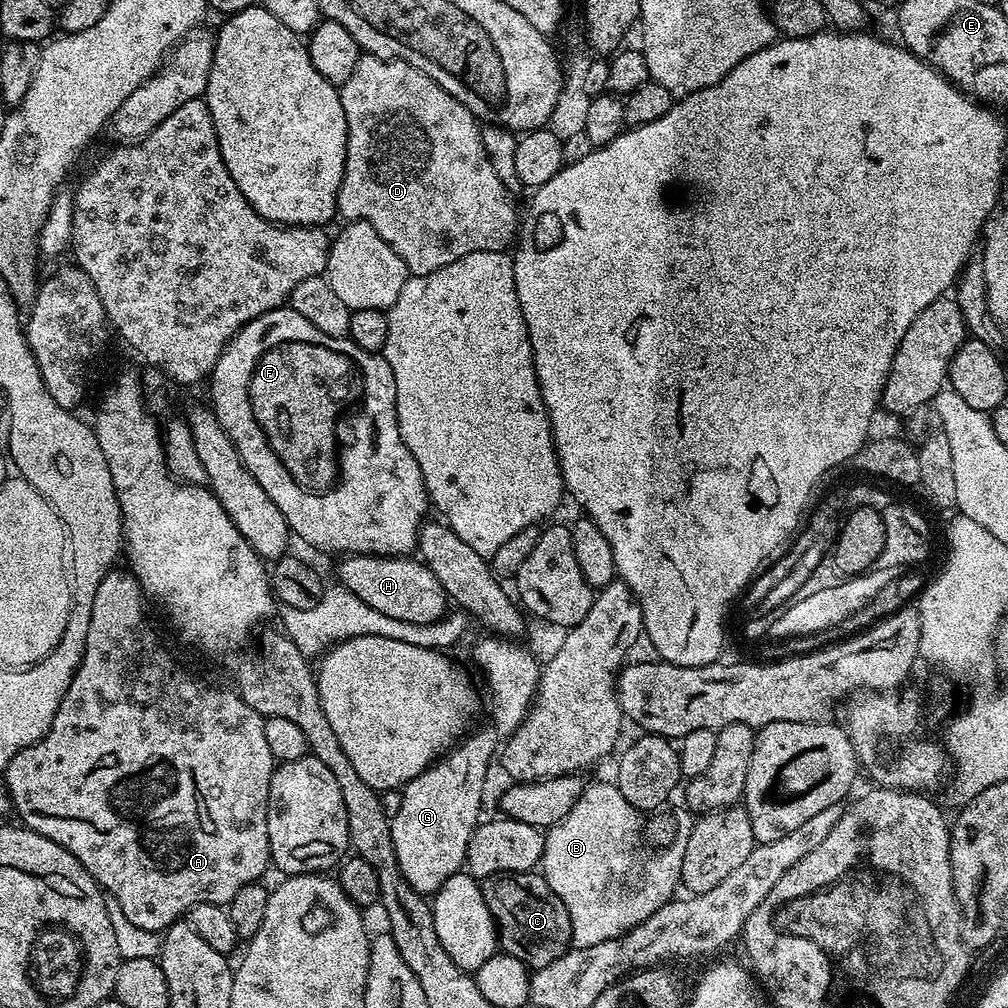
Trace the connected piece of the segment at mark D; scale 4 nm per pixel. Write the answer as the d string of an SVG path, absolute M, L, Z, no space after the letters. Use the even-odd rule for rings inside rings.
M367 54L361 55L358 66L354 66L354 74L350 74L350 78L346 78L346 82L339 85L339 89L342 110L346 110L348 141L346 142L344 177L338 190L336 210L341 217L345 216L343 218L345 221L361 220L374 226L374 230L382 234L384 241L396 251L398 258L402 258L402 262L413 276L430 274L442 266L450 266L450 262L472 254L474 251L505 251L513 247L518 236L518 212L516 216L516 208L512 205L513 197L502 186L498 174L494 174L494 166L490 166L490 158L486 158L486 150L482 146L482 134L480 133L481 121L472 116L470 110L466 110L466 106L458 102L458 98L442 90L442 86L438 86L434 78L422 74L422 70L406 62L383 60Z

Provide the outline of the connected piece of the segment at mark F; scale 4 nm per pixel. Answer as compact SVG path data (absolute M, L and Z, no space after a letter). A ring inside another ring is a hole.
M285 306L254 318L243 330L236 333L236 337L224 347L224 352L214 366L210 377L211 384L210 407L215 412L218 422L222 422L226 434L230 434L250 474L258 478L258 486L262 486L262 490L266 490L266 494L274 498L274 506L282 510L289 529L295 535L297 532L312 548L350 556L408 556L417 551L416 540L420 536L420 525L425 523L427 517L424 515L430 512L430 501L422 478L422 470L418 462L414 462L414 454L410 454L398 430L394 370L390 370L383 355L362 350L362 346L343 336L322 334L318 326L306 322L302 314L298 314L290 306Z

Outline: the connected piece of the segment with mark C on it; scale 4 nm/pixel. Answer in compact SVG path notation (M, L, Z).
M539 871L505 872L501 875L489 876L483 881L484 897L490 914L496 920L499 947L514 958L518 958L530 970L550 966L558 957L567 952L572 942L570 930L570 914L566 914L566 906L562 906L562 898L550 890Z

